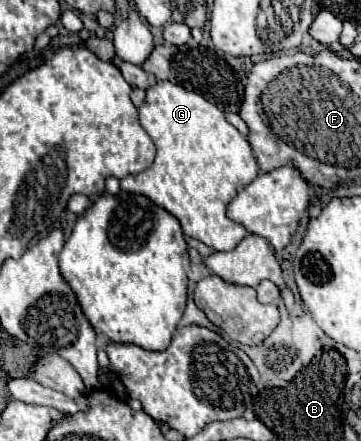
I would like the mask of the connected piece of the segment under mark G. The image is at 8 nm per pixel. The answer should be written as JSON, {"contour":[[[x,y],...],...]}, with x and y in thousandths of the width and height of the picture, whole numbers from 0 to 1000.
{"contour":[[[435,184],[424,197],[407,202],[407,220],[385,243],[385,279],[424,315],[435,333],[435,356],[413,383],[335,406],[335,429],[352,438],[391,438],[446,474],[468,478],[501,506],[501,519],[518,537],[551,542],[590,569],[640,569],[684,533],[684,524],[668,510],[629,497],[629,460],[717,392],[712,365],[695,351],[701,342],[684,315],[640,279],[629,279],[618,252],[601,238],[468,184]]]}

